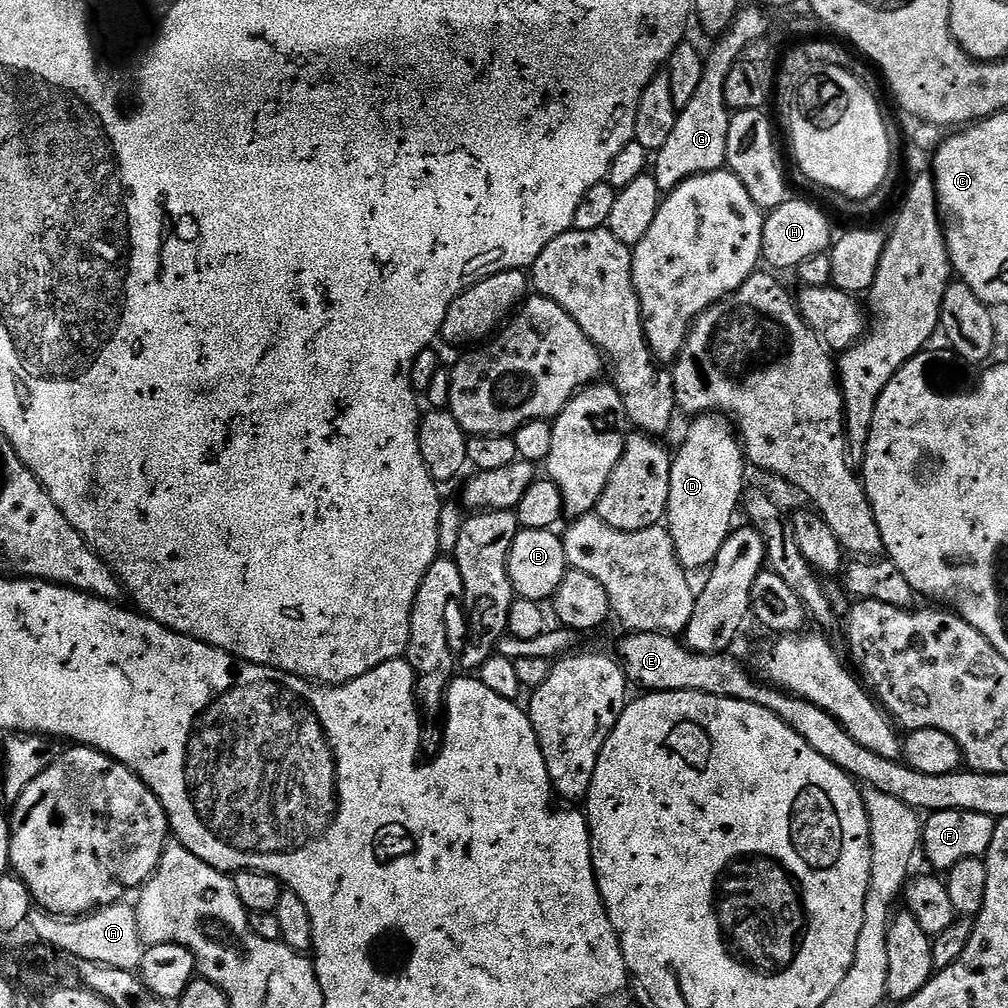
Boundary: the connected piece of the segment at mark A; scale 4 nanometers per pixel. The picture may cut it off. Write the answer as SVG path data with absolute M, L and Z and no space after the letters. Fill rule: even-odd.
M126 902L111 904L83 917L55 918L33 908L25 923L39 943L51 946L55 951L66 952L71 959L82 959L112 969L137 971L144 953L144 944L137 930L135 907Z

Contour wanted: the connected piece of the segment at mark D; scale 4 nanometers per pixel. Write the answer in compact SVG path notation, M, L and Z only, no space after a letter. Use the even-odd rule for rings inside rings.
M706 412L693 420L684 432L680 449L672 456L666 527L680 565L686 570L704 570L716 560L722 542L733 531L732 519L738 516L746 491L746 457L737 429L728 417Z

